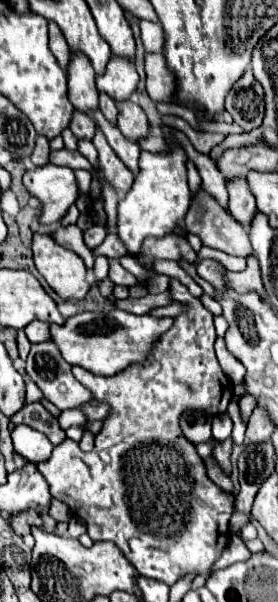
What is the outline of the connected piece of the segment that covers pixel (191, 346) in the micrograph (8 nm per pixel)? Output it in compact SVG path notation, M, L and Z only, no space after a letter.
M172 280L170 290L172 298L188 302L190 310L174 318L174 326L162 336L162 340L158 340L158 344L154 344L154 356L150 356L146 364L132 364L126 372L108 378L96 376L80 366L72 366L76 380L82 382L96 400L110 404L110 412L96 434L96 448L92 452L82 452L78 442L66 438L52 450L52 456L46 462L36 464L50 484L52 498L68 504L72 514L86 522L88 534L94 542L114 542L142 576L160 580L168 586L186 574L214 574L214 562L220 558L230 536L228 520L234 504L234 494L224 492L208 478L204 460L180 428L180 418L186 414L216 416L226 412L234 396L234 386L222 372L214 354L216 330L212 314L180 280Z

